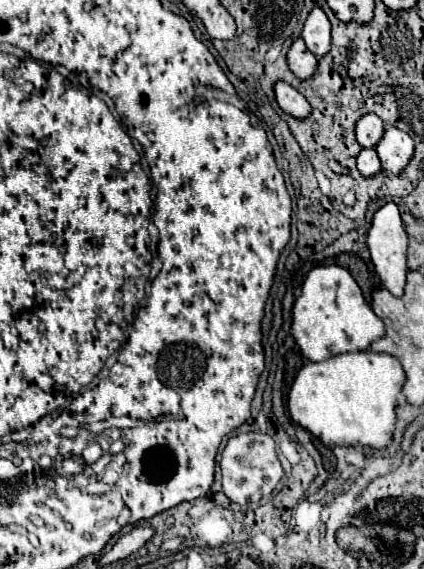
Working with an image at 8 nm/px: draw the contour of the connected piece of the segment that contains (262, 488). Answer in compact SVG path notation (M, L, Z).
M260 431L230 437L222 451L220 467L222 467L222 487L226 497L240 505L256 503L264 495L270 495L284 475L284 469L276 455L274 439L268 433L260 433Z

